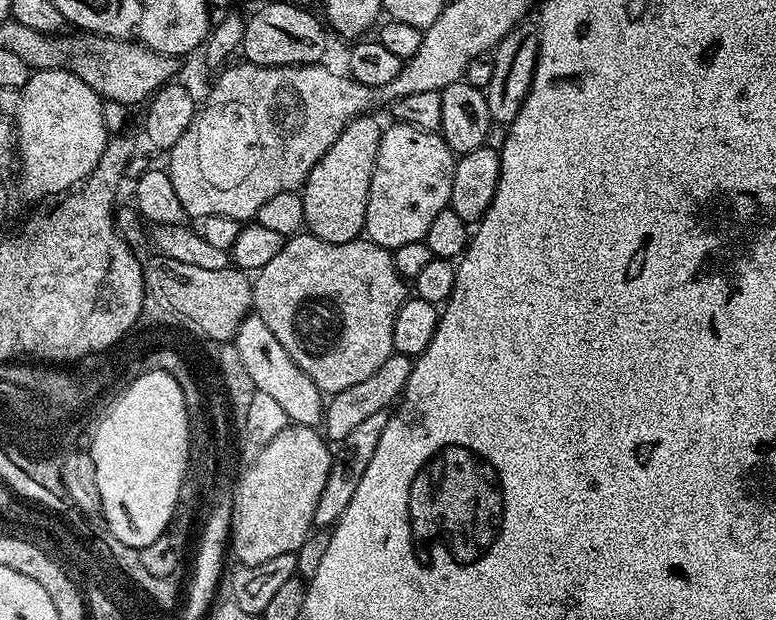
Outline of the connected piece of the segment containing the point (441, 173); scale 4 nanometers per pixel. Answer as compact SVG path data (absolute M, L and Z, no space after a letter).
M392 122L380 134L376 165L370 178L370 194L366 202L366 222L363 235L373 240L378 246L394 250L398 246L406 246L406 242L418 242L424 239L426 230L430 230L430 222L438 218L441 210L449 207L454 186L454 170L457 157L444 141L443 136L435 132L418 130L409 124Z

